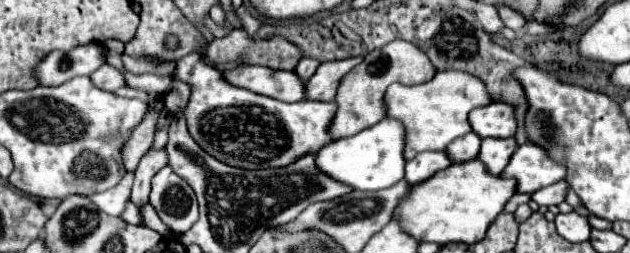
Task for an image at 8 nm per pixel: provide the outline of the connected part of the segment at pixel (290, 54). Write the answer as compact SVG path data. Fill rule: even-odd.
M234 29L226 37L214 39L208 45L206 59L216 63L236 62L242 65L266 65L272 69L294 69L302 59L298 49L282 37L250 41L244 31Z

